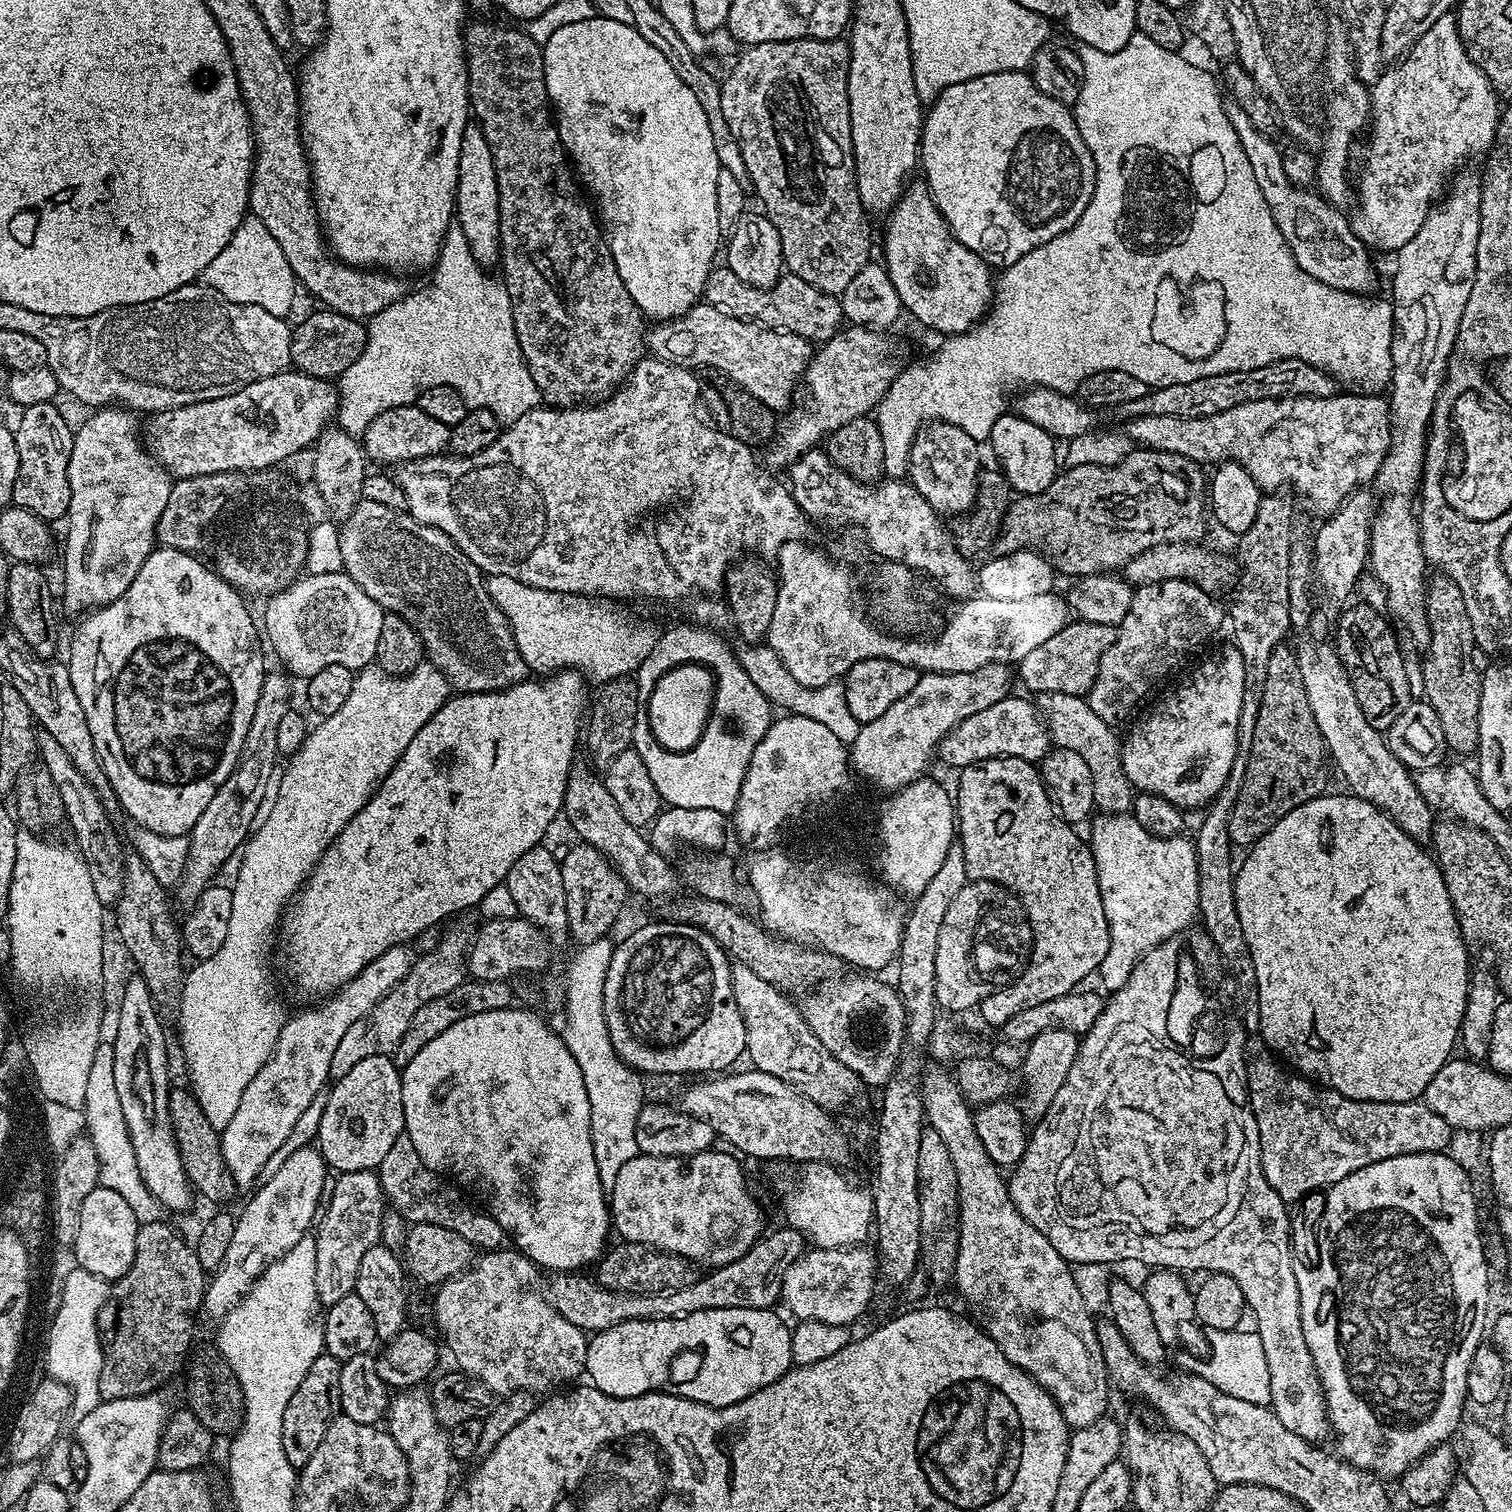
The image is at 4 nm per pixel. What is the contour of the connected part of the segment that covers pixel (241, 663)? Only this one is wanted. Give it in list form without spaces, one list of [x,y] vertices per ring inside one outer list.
[[[163,546],[153,548],[146,562],[142,562],[138,578],[130,582],[122,598],[110,602],[105,608],[97,608],[87,613],[81,619],[84,621],[77,626],[66,657],[70,682],[74,682],[74,694],[78,694],[78,702],[82,702],[82,710],[86,713],[86,726],[90,726],[90,735],[94,738],[94,750],[114,790],[117,805],[128,811],[133,825],[150,830],[154,834],[168,836],[187,836],[194,822],[202,818],[202,810],[206,810],[218,786],[222,786],[222,782],[230,778],[242,754],[242,746],[246,742],[246,730],[250,730],[250,718],[254,718],[254,706],[258,706],[258,694],[262,690],[262,682],[266,675],[264,656],[260,653],[262,636],[258,631],[257,621],[256,624],[252,621],[252,616],[244,605],[245,597],[229,586],[219,572],[209,565],[208,569],[202,561],[196,559],[200,558],[191,552]]]

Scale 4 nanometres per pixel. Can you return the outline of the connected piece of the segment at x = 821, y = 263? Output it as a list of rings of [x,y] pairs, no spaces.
[[[837,38],[762,42],[745,47],[735,57],[734,63],[736,65],[727,69],[720,85],[722,114],[726,114],[730,134],[734,134],[740,143],[742,158],[753,185],[757,189],[764,188],[788,176],[786,169],[772,168],[776,156],[768,152],[771,148],[777,148],[780,152],[796,152],[796,200],[772,200],[766,212],[782,238],[784,268],[791,275],[802,278],[802,282],[838,298],[846,286],[850,286],[854,274],[858,274],[858,270],[870,262],[871,256],[868,255],[872,252],[872,232],[868,229],[870,216],[858,198],[856,163],[852,153],[848,41]]]

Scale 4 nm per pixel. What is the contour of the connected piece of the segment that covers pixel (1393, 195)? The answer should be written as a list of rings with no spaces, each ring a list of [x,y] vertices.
[[[1452,14],[1438,18],[1438,22],[1434,22],[1434,26],[1430,26],[1430,30],[1426,30],[1426,34],[1422,34],[1422,38],[1418,38],[1418,42],[1414,42],[1414,46],[1409,50],[1407,56],[1403,57],[1399,62],[1393,63],[1389,68],[1392,68],[1389,72],[1388,69],[1381,71],[1375,84],[1371,85],[1370,88],[1372,98],[1370,132],[1372,128],[1372,137],[1368,140],[1368,153],[1364,156],[1364,169],[1360,172],[1360,184],[1358,180],[1358,200],[1360,196],[1360,205],[1357,206],[1356,213],[1351,213],[1350,219],[1354,234],[1363,244],[1367,244],[1369,249],[1377,250],[1376,248],[1381,248],[1384,252],[1395,254],[1399,252],[1402,246],[1406,246],[1406,242],[1410,242],[1410,238],[1414,238],[1414,234],[1418,234],[1418,229],[1421,228],[1422,222],[1426,222],[1428,213],[1434,207],[1432,196],[1437,195],[1436,197],[1439,197],[1445,191],[1446,181],[1457,171],[1455,168],[1467,156],[1476,156],[1479,152],[1484,151],[1487,153],[1497,143],[1498,129],[1502,117],[1502,104],[1496,92],[1492,89],[1492,83],[1486,78],[1486,74],[1466,54],[1460,31],[1456,25],[1455,15]]]

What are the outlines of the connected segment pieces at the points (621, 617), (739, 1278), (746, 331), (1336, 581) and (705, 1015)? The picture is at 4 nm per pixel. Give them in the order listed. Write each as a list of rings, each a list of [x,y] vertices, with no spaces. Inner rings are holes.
[[[488,576],[486,587],[490,594],[490,598],[500,607],[502,614],[508,620],[508,625],[512,628],[512,637],[516,643],[516,649],[520,652],[520,657],[526,661],[529,669],[536,674],[551,674],[557,670],[575,670],[587,677],[591,683],[593,680],[593,682],[597,684],[596,686],[603,686],[610,680],[616,680],[620,676],[628,676],[629,674],[635,673],[636,669],[639,668],[640,663],[650,654],[650,650],[654,650],[654,646],[660,638],[661,629],[659,627],[655,628],[654,625],[646,620],[631,620],[622,609],[615,608],[615,606],[612,605],[615,603],[609,602],[604,598],[577,596],[566,592],[551,592],[550,590],[538,590],[534,586],[526,586],[522,582],[517,582],[515,578],[506,578],[505,576]]]
[[[783,1226],[772,1237],[761,1238],[742,1258],[729,1264],[713,1267],[705,1274],[697,1275],[690,1286],[682,1290],[663,1292],[662,1294],[630,1294],[606,1290],[595,1279],[584,1277],[576,1272],[558,1272],[551,1277],[546,1295],[548,1301],[566,1318],[574,1322],[586,1334],[595,1334],[631,1320],[657,1320],[694,1314],[698,1310],[715,1308],[772,1308],[780,1300],[780,1284],[784,1281],[784,1272],[795,1260],[804,1255],[806,1241],[797,1228]]]
[[[707,302],[695,304],[686,314],[657,323],[653,328],[656,329],[647,333],[646,348],[657,360],[693,370],[717,368],[728,376],[724,378],[754,394],[758,402],[770,406],[777,414],[787,412],[793,403],[798,378],[803,377],[814,351],[813,345],[798,334],[741,320]]]
[[[1357,489],[1340,504],[1339,510],[1331,513],[1316,534],[1316,542],[1311,543],[1314,557],[1314,576],[1324,592],[1332,600],[1352,596],[1356,580],[1368,564],[1368,547],[1372,520],[1376,516],[1378,500],[1373,491]],[[1369,491],[1369,492],[1368,492]]]
[[[667,922],[668,924],[644,924],[637,932],[632,932],[621,944],[617,943],[612,949],[610,966],[606,970],[604,983],[604,1017],[606,1030],[610,1034],[610,1042],[621,1060],[637,1073],[649,1072],[652,1076],[660,1076],[665,1072],[668,1076],[684,1076],[687,1072],[704,1072],[700,1074],[720,1074],[731,1069],[739,1056],[746,1052],[746,1026],[738,1006],[732,1000],[732,964],[730,957],[719,942],[709,932],[704,932],[695,924],[681,924]]]

